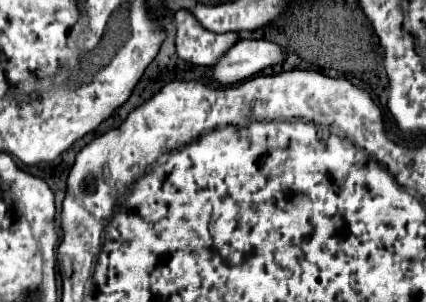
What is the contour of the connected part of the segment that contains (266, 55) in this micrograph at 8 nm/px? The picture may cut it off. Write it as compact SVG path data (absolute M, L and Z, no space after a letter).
M252 39L238 41L216 65L212 71L212 79L222 85L232 85L244 81L266 67L274 67L286 59L282 47L272 41Z

